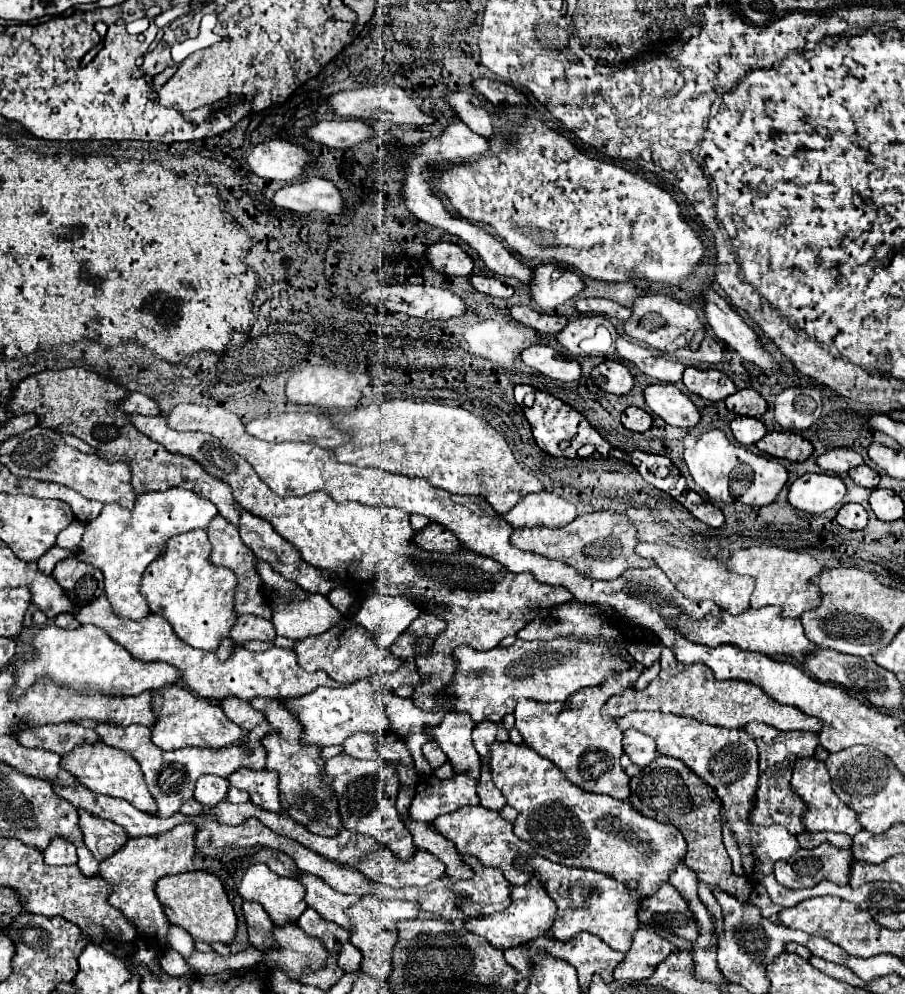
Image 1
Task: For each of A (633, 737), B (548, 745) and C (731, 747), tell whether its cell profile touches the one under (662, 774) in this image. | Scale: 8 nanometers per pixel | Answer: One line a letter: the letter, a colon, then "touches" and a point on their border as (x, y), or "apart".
A: touches (650, 762)
B: touches (630, 789)
C: touches (699, 776)

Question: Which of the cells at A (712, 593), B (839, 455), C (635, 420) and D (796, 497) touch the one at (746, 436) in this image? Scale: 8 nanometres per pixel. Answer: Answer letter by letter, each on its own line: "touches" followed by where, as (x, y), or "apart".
A: apart
B: apart
C: apart
D: apart

